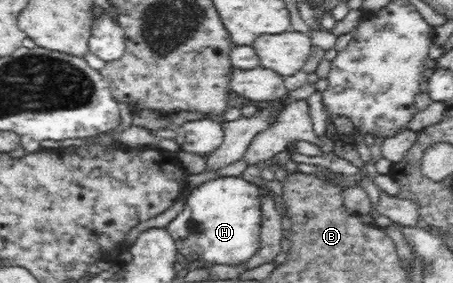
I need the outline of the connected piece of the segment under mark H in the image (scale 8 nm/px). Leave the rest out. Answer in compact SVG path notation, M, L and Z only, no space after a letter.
M218 176L195 187L183 205L182 212L166 229L176 242L176 249L190 261L216 262L216 264L242 264L260 248L260 187L239 176Z

